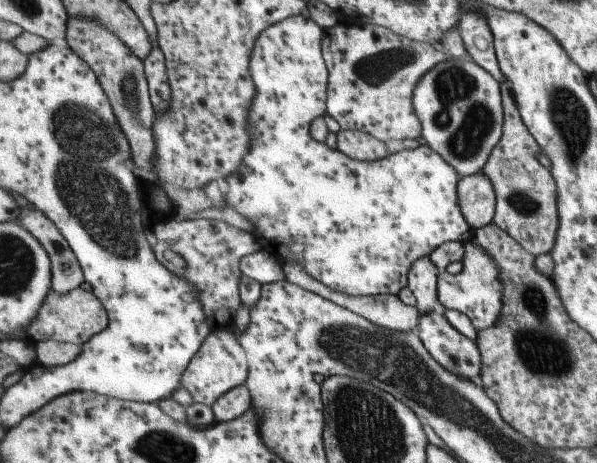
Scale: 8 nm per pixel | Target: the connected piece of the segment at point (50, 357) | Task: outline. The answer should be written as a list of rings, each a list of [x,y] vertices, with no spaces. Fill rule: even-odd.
[[[36,339],[33,345],[37,357],[33,363],[41,363],[42,368],[73,363],[81,353],[81,345],[63,343],[54,339]]]

